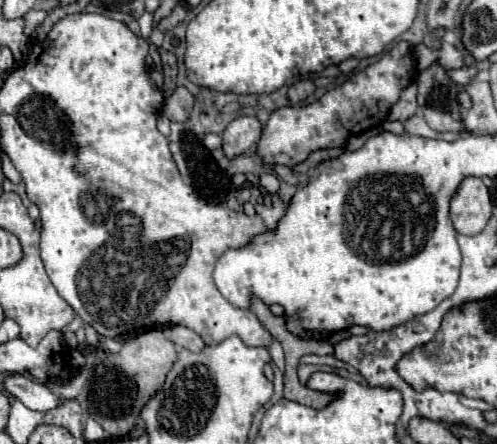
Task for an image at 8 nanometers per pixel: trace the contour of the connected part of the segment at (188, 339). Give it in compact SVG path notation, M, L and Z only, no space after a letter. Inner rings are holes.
M173 326L171 340L173 340L173 344L187 348L191 352L201 352L201 348L205 348L205 342L201 340L201 336L197 336L193 330L189 330L185 326Z

